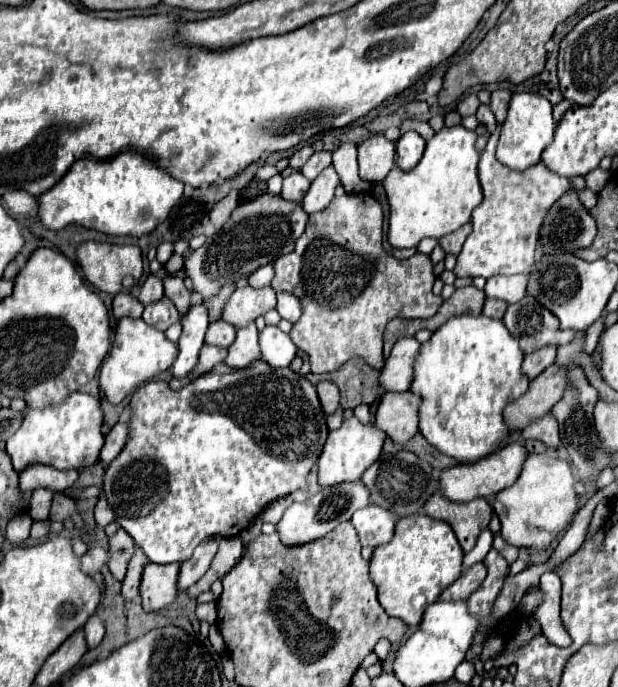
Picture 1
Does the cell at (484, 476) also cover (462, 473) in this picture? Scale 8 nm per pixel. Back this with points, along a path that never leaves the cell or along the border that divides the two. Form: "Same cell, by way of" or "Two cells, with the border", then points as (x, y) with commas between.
Same cell, by way of (473, 472)

